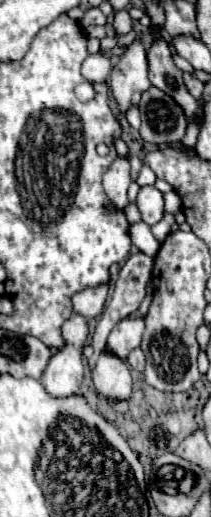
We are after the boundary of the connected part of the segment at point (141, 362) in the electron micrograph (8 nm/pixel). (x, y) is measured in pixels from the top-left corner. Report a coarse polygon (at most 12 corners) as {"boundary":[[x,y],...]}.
{"boundary":[[135,348],[127,362],[143,372],[145,370],[145,354],[141,348]]}

